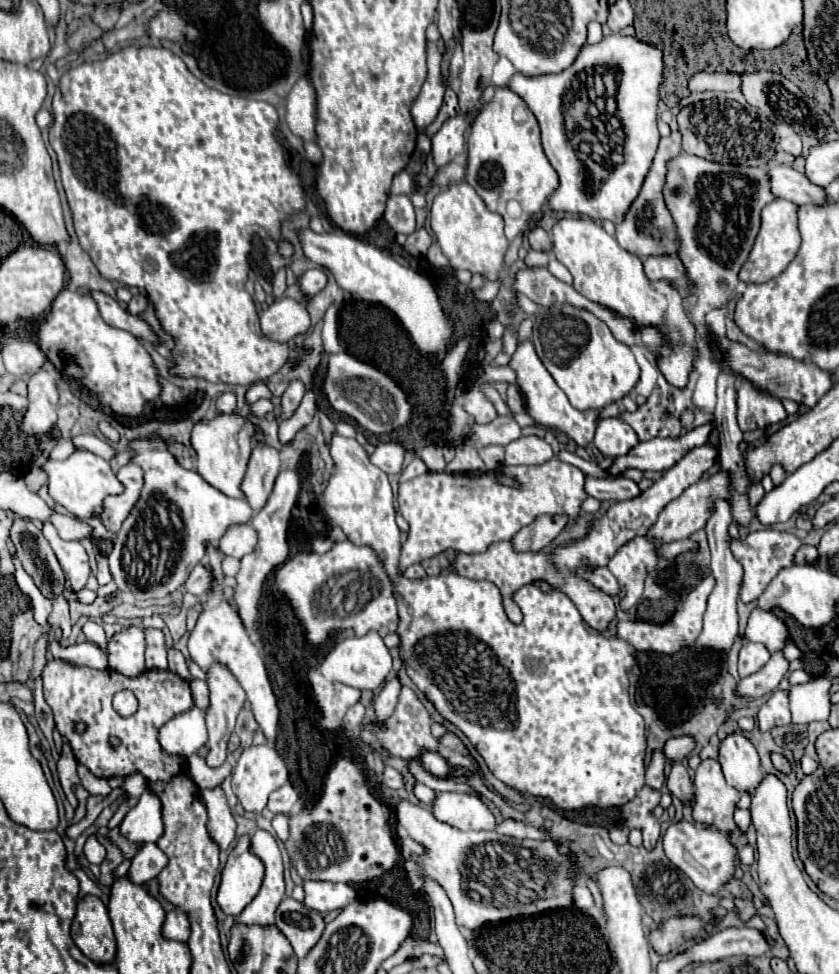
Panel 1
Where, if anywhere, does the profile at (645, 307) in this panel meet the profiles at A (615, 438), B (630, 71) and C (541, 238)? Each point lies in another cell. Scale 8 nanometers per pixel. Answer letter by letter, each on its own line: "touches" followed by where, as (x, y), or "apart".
A: apart
B: touches (584, 216)
C: touches (551, 240)

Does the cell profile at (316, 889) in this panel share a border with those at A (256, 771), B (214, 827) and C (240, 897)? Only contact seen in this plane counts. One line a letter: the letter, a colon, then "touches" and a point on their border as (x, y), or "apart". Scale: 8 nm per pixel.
A: apart
B: apart
C: apart

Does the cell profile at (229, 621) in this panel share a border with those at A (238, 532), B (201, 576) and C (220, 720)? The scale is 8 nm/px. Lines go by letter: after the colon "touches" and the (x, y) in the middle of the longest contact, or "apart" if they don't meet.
A: touches (220, 550)
B: touches (211, 578)
C: touches (234, 677)

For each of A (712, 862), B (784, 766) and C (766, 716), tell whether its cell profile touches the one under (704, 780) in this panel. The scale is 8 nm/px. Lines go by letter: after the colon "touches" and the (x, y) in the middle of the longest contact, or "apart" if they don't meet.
A: touches (719, 829)
B: apart
C: apart

